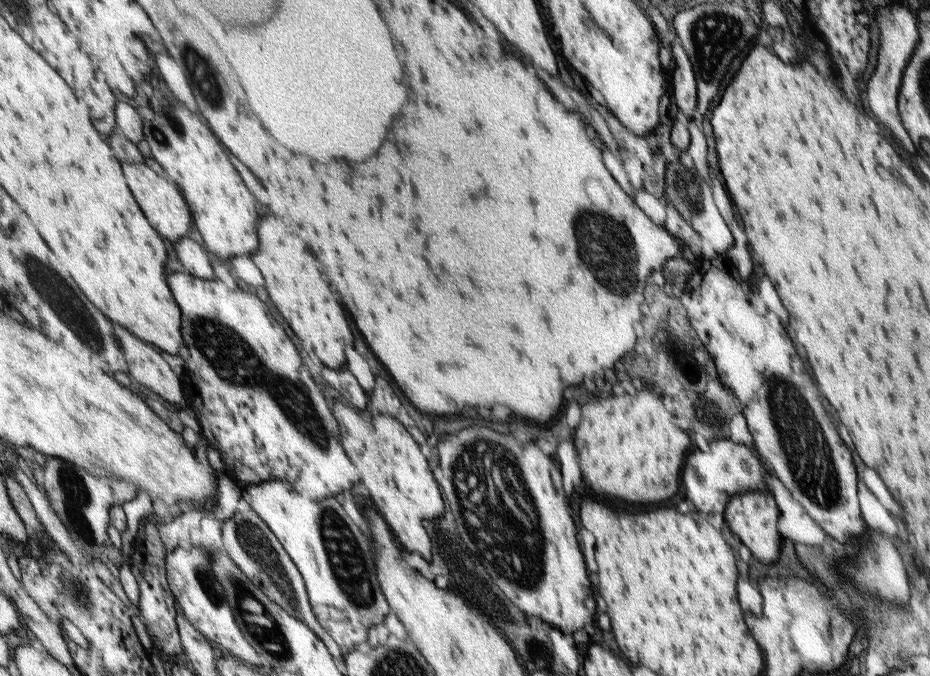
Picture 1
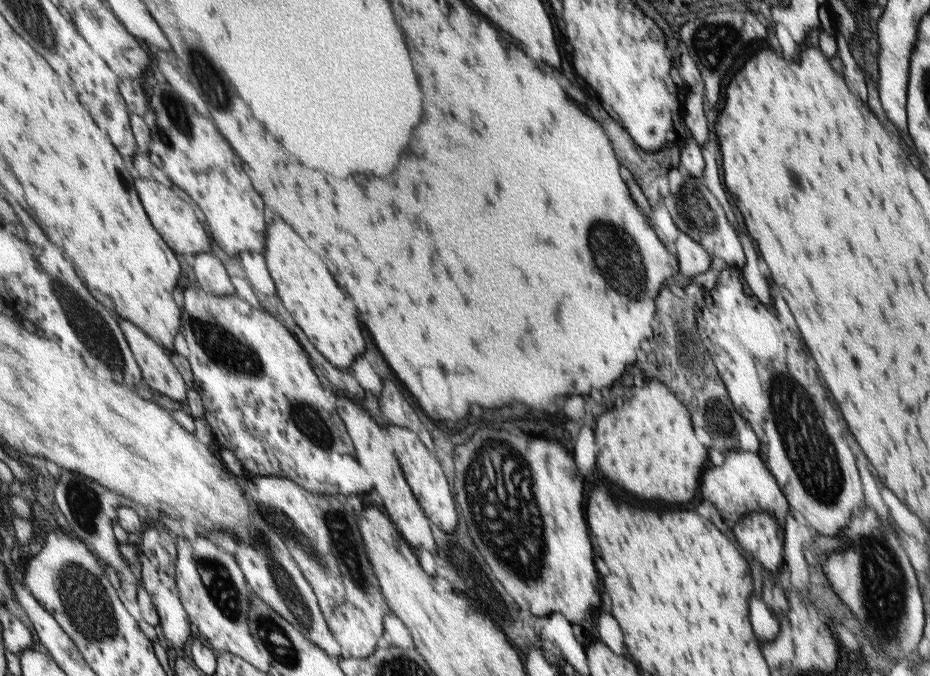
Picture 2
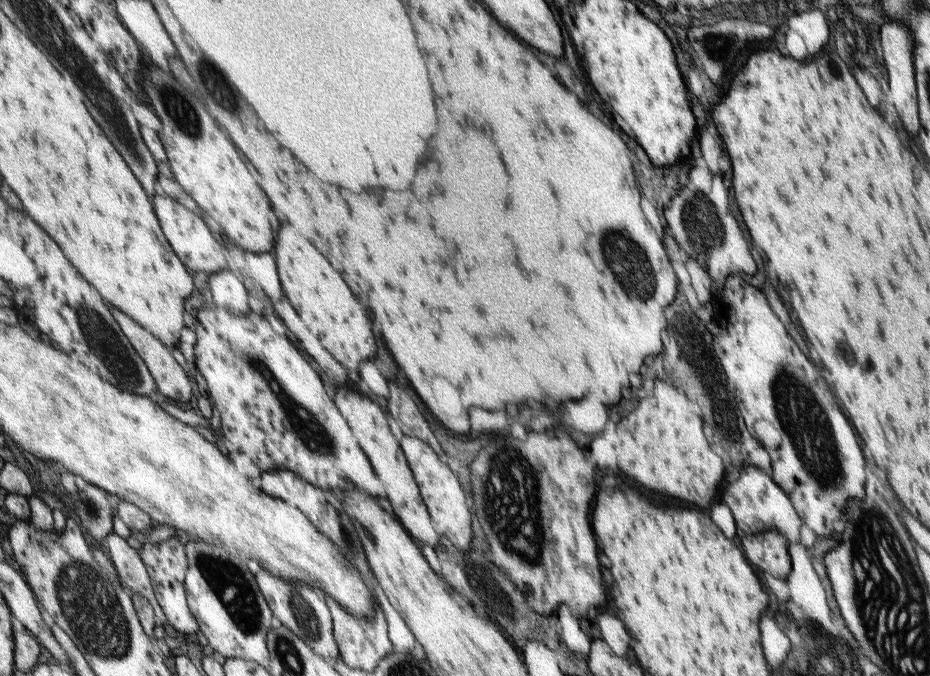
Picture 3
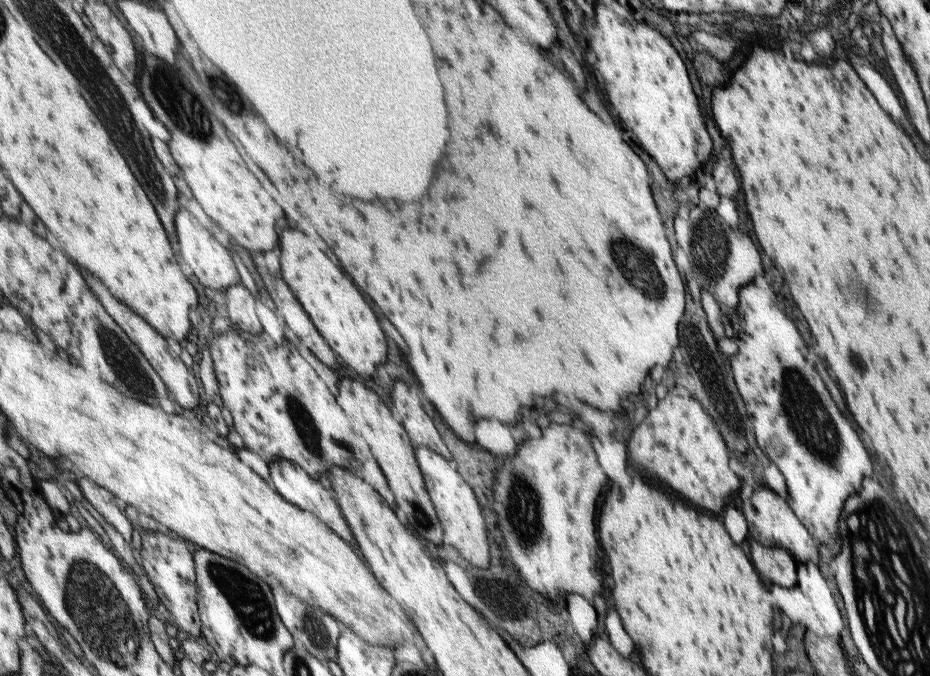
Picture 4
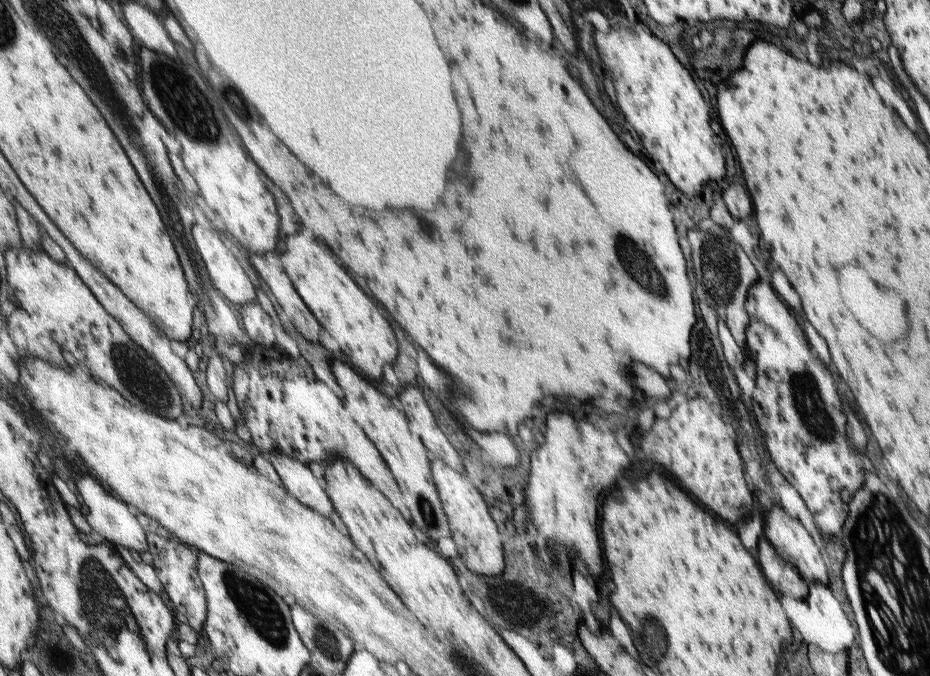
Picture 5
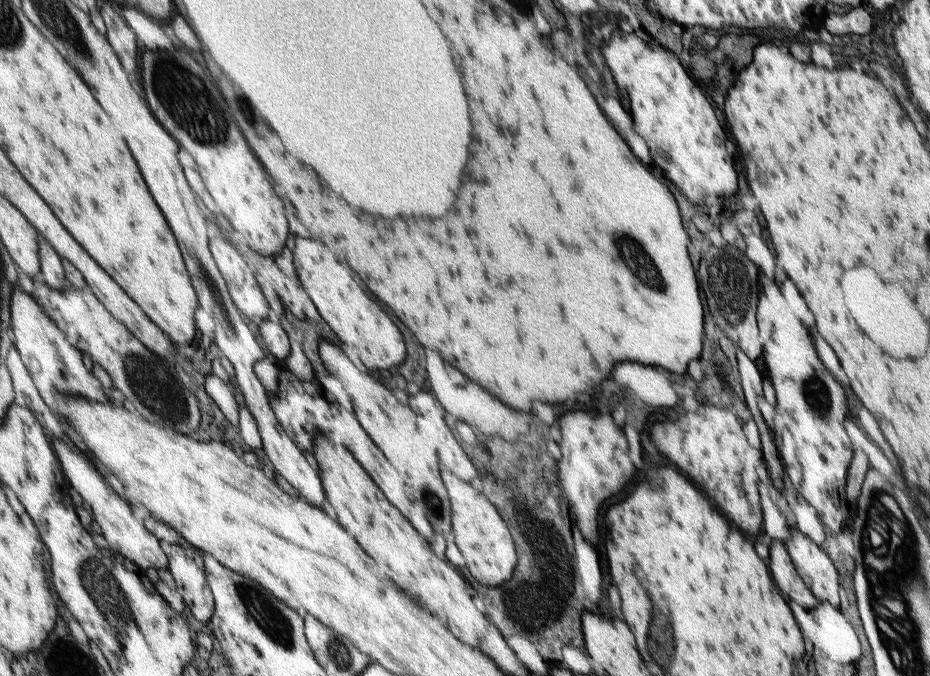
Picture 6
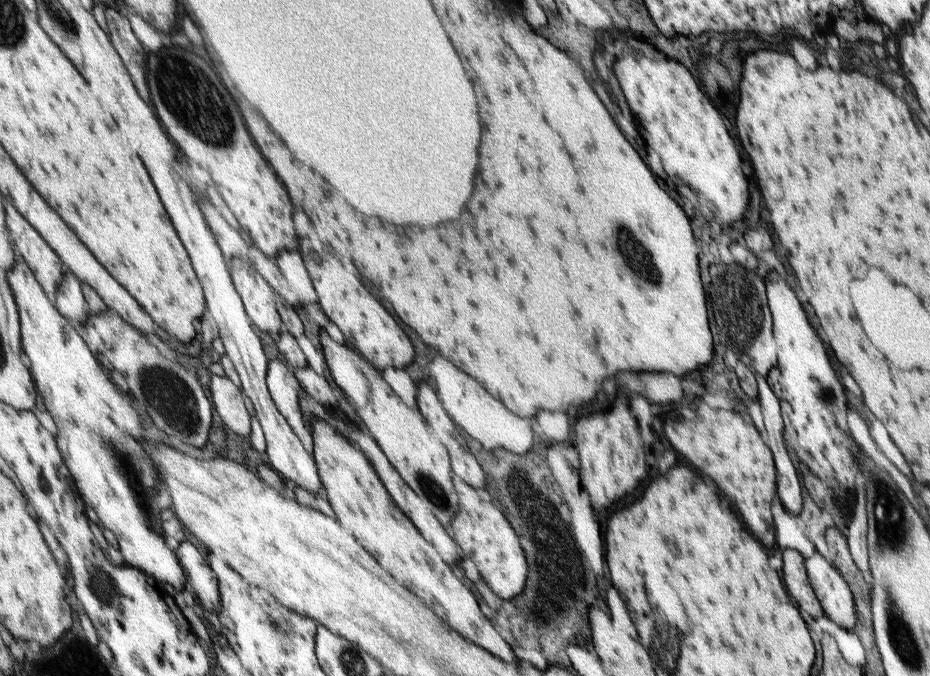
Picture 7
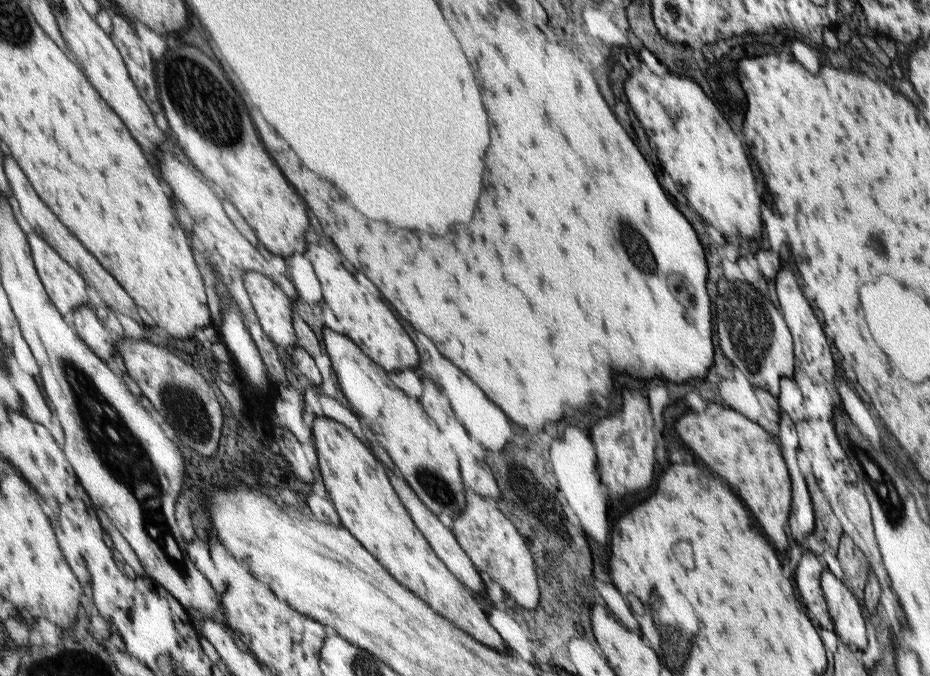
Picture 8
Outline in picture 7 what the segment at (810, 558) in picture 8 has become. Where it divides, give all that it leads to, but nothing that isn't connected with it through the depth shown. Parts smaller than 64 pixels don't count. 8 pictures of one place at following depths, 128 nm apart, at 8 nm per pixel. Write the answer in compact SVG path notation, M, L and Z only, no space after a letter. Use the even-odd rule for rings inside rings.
M793 549L783 550L781 554L783 554L781 580L783 580L783 586L787 588L787 594L791 596L791 600L795 600L795 604L799 604L799 610L807 612L811 618L816 619L823 616L822 606L811 588L805 564L803 564L805 557Z

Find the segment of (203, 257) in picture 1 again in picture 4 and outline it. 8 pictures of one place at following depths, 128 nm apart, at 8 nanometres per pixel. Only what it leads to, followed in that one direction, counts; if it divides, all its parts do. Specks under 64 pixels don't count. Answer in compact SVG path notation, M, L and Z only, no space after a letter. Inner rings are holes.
M239 284L223 292L226 295L227 313L233 326L249 333L262 333L263 326L255 310L256 298L249 292L249 288Z

